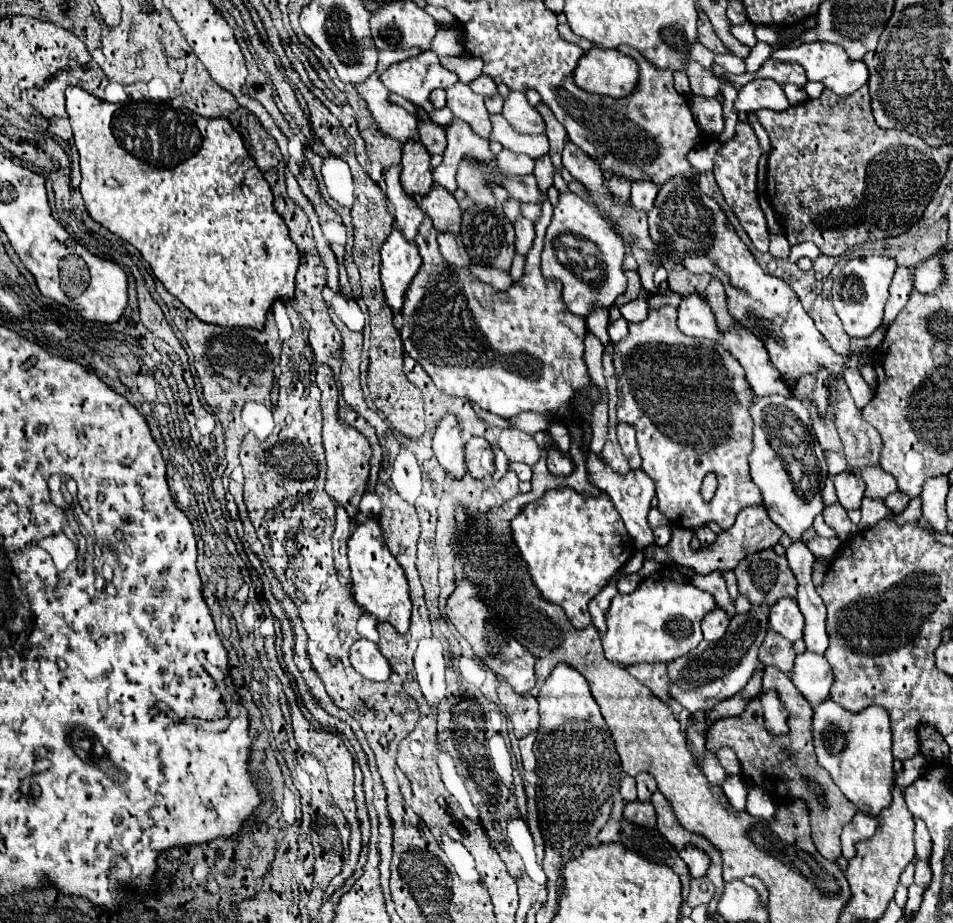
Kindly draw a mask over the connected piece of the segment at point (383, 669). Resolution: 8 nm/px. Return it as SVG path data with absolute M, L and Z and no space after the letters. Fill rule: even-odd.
M360 637L352 643L350 663L362 677L370 681L388 681L392 671L386 657L376 647L376 643L368 641L366 637Z

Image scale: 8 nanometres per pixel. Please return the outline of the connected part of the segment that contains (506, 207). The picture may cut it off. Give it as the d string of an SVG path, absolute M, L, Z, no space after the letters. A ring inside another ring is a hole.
M506 199L504 205L502 205L502 211L504 211L504 215L506 215L512 223L516 223L516 219L520 217L520 201L518 201L518 199Z

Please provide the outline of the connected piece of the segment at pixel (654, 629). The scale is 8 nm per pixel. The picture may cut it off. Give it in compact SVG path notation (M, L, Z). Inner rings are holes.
M658 569L632 593L618 593L606 613L608 631L602 637L606 659L620 665L638 663L670 663L690 653L700 641L700 621L714 609L714 597L706 591L694 589L688 579L674 569Z

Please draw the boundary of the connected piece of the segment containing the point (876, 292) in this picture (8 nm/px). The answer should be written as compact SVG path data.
M870 255L850 259L842 267L842 275L836 277L832 287L832 303L850 337L868 337L882 323L884 305L888 299L888 287L896 269L896 261L886 255Z

